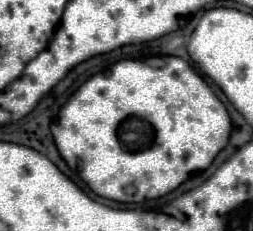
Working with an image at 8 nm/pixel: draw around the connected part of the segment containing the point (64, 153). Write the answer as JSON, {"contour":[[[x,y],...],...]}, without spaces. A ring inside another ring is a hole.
{"contour":[[[155,55],[121,60],[107,72],[89,78],[61,108],[51,132],[61,158],[97,196],[133,204],[161,198],[181,186],[193,172],[207,170],[229,142],[231,118],[189,62],[177,56]]]}

